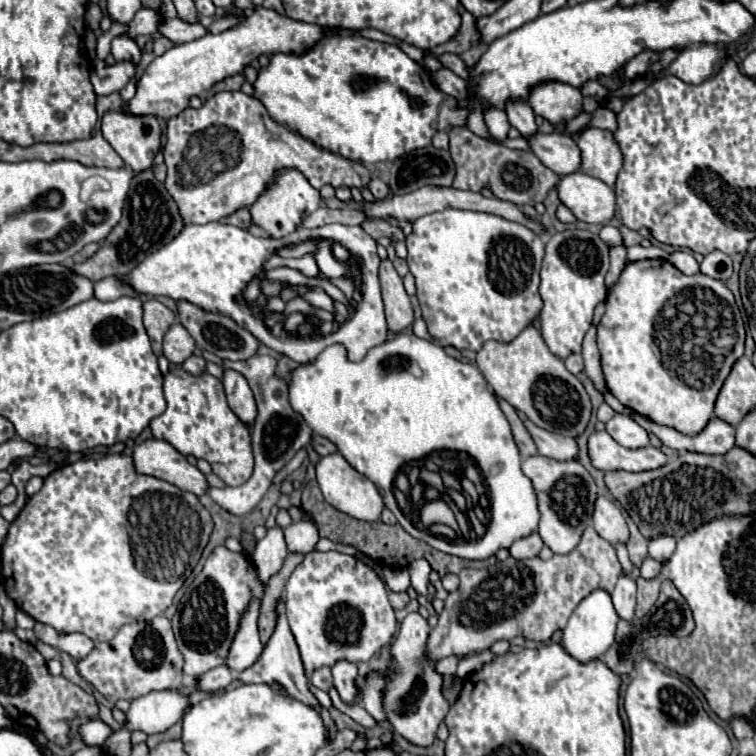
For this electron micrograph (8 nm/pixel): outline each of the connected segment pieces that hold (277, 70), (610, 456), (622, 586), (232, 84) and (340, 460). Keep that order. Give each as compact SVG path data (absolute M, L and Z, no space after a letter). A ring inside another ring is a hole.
M332 35L332 37L324 37L322 41L316 43L316 47L312 47L310 51L306 51L304 55L284 55L284 53L276 53L270 57L270 65L258 71L258 81L254 83L256 89L256 97L266 105L270 117L274 117L278 123L286 125L292 131L298 131L302 137L310 139L314 145L320 145L336 155L342 155L346 159L360 159L364 163L378 163L378 161L394 161L398 157L402 157L404 153L410 153L414 149L422 149L430 145L430 139L436 131L450 131L452 127L464 127L466 125L466 117L470 113L470 109L458 109L458 103L454 101L454 97L446 97L430 79L430 73L416 61L412 61L404 51L400 51L396 45L388 45L388 43L378 43L360 35Z
M594 431L588 437L588 455L592 467L600 471L646 471L646 469L658 469L666 465L668 457L648 445L642 449L628 449L618 445L606 431Z
M622 573L618 577L618 583L612 591L612 601L614 607L620 615L620 619L630 621L634 617L634 607L636 607L636 581L632 577L628 577L626 573Z
M238 73L238 75L226 77L220 85L222 85L222 89L226 89L226 91L238 91L244 81L246 81L246 79L244 79L244 73Z
M330 453L318 461L316 481L318 481L326 501L332 507L336 507L338 511L342 511L354 519L362 519L362 521L378 521L380 519L384 501L382 501L376 485L368 477L362 477L362 473L358 473L354 467L350 467L348 461L340 453Z

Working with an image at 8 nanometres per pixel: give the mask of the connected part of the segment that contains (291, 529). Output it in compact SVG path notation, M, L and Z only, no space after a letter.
M298 521L288 525L284 529L284 537L286 537L288 551L302 553L302 555L314 551L316 541L320 539L316 525L312 521Z

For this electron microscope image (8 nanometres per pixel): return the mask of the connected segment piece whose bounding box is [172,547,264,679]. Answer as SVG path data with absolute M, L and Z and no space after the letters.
M216 547L212 551L202 573L192 581L178 603L176 615L172 617L172 629L178 649L184 657L184 675L196 679L226 661L226 653L238 629L238 617L242 615L242 609L246 609L252 599L262 597L262 593L264 587L246 555L234 553L226 547Z

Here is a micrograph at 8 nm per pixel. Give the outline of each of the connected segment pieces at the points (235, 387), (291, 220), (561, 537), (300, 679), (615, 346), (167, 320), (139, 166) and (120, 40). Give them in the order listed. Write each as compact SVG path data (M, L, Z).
M224 369L224 377L222 377L222 385L228 397L228 405L230 409L246 423L254 423L254 395L252 389L248 385L248 381L242 377L242 373L232 371L232 369Z
M278 169L270 183L266 185L264 193L254 201L252 205L252 223L260 229L268 231L270 237L284 237L286 233L292 233L298 229L298 221L302 217L314 213L314 209L320 207L320 191L314 189L308 179L298 169Z
M538 453L522 461L522 471L532 481L538 497L538 535L554 553L570 553L578 545L582 529L592 521L594 501L598 497L594 479L578 461L556 461Z
M280 599L280 601L276 603L276 613L278 613L276 629L274 629L272 637L268 639L268 643L264 645L262 655L258 657L258 661L256 661L252 667L244 669L244 671L238 675L238 679L240 679L242 683L268 683L268 685L274 683L274 681L282 683L284 689L286 689L292 697L298 697L300 701L310 701L310 705L314 705L314 707L322 713L322 719L326 721L326 727L328 727L330 733L334 735L334 733L336 733L334 721L330 719L328 711L322 709L320 703L318 703L318 701L312 697L312 693L308 691L308 679L306 679L306 673L304 673L304 669L302 669L302 661L300 661L300 657L298 657L298 645L296 645L296 641L294 641L294 635L292 635L292 631L290 631L290 627L288 627L288 619L286 619L286 615L284 615L284 613L286 613L284 599Z
M664 259L626 263L618 281L608 289L606 313L598 323L598 349L608 391L626 407L658 425L670 425L694 435L706 427L714 401L734 361L744 355L744 321L730 289L704 273L684 275Z
M146 299L142 307L144 307L144 327L152 341L152 351L156 355L162 355L162 337L166 329L176 323L176 315L172 309L168 309L156 299Z
M120 109L120 111L104 113L102 135L116 149L116 153L124 159L128 167L132 167L134 171L144 171L144 169L150 169L154 163L154 157L160 149L162 129L160 129L160 121L154 115L130 115Z
M118 35L112 41L112 55L116 61L134 61L140 63L140 49L136 41L128 35Z

